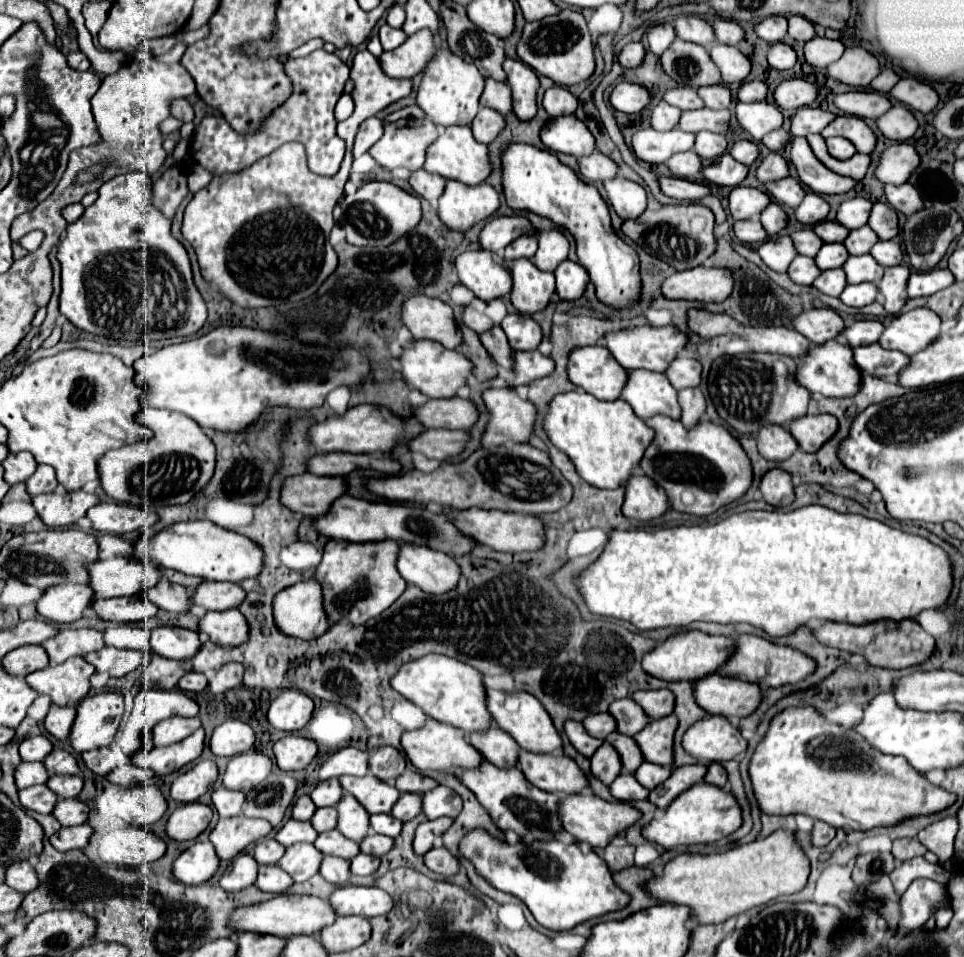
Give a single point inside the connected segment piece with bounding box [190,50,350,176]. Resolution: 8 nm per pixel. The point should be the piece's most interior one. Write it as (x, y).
(318, 80)

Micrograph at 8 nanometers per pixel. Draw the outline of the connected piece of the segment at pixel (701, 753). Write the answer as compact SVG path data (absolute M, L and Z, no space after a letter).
M706 716L694 722L682 736L682 748L704 762L732 760L746 750L748 742L724 716Z

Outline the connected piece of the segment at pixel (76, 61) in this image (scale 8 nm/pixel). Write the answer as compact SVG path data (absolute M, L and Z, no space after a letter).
M80 50L68 52L68 54L66 54L66 60L68 60L70 68L74 68L74 70L88 70L88 68L90 68L90 60L88 60Z

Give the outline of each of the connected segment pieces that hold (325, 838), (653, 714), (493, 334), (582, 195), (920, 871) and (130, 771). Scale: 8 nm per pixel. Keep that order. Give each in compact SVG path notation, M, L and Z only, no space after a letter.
M328 830L318 834L314 846L322 852L322 854L332 854L332 856L340 856L340 858L352 858L360 852L358 844L354 840L348 840L346 836L342 836L338 830Z
M638 690L632 694L632 700L638 702L650 718L662 718L674 710L674 696L668 690Z
M496 324L490 330L480 334L480 342L482 346L488 350L488 354L506 370L510 370L512 366L512 350L508 348L508 340L504 336L504 330Z
M508 142L500 148L502 162L502 186L506 202L512 210L530 210L534 214L546 216L558 226L570 230L576 240L578 262L590 274L596 286L596 296L614 308L632 306L640 294L640 274L638 274L638 254L612 232L608 206L600 192L584 184L574 170L564 166L556 154L540 150L532 144Z
M916 856L902 862L896 870L890 872L890 880L894 884L896 894L902 894L908 888L908 884L916 878L930 878L944 884L944 868L940 864L926 862L922 856Z
M124 764L124 766L114 768L106 778L118 786L136 786L136 784L146 784L150 778L154 778L154 772L142 770L134 764Z

